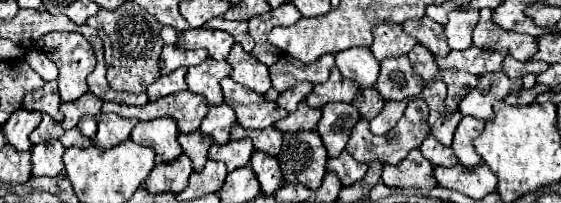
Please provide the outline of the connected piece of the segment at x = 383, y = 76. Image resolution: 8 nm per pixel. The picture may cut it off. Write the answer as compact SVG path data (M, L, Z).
M406 55L388 57L382 61L376 89L386 101L402 101L416 97L422 87L424 87L424 79L414 73Z

